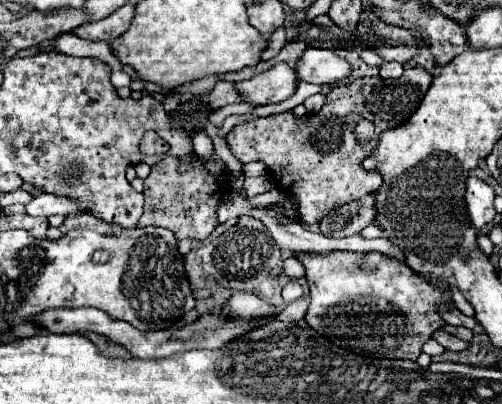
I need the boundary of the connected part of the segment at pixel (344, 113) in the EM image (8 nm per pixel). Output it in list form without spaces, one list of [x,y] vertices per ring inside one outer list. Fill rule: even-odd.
[[[406,69],[400,79],[384,81],[380,77],[362,77],[350,85],[336,85],[326,95],[326,103],[318,113],[296,117],[294,113],[280,113],[270,117],[254,117],[238,123],[226,135],[230,151],[242,161],[260,161],[268,167],[276,187],[298,201],[298,219],[302,225],[316,225],[338,205],[350,203],[362,195],[378,191],[382,175],[366,171],[362,161],[372,155],[380,133],[404,125],[430,87],[432,75],[422,69]],[[360,119],[374,123],[374,139],[366,145],[356,141],[354,127]]]

